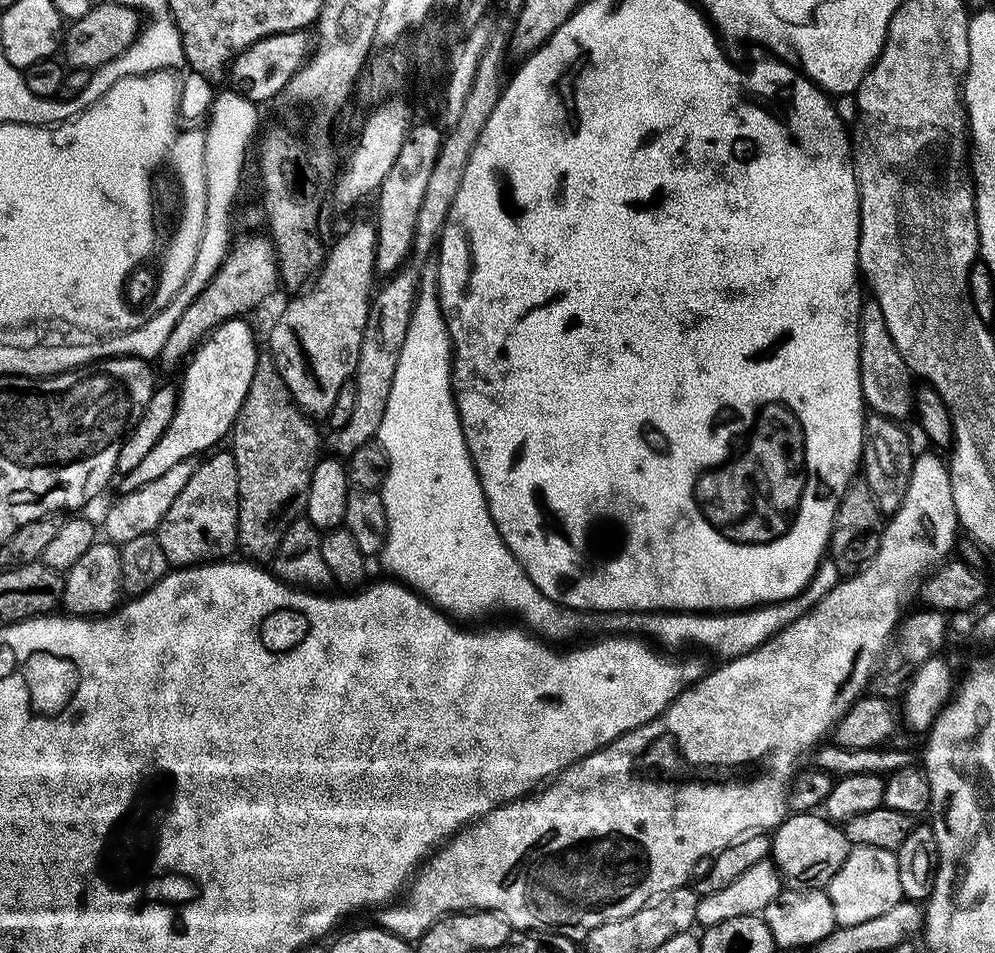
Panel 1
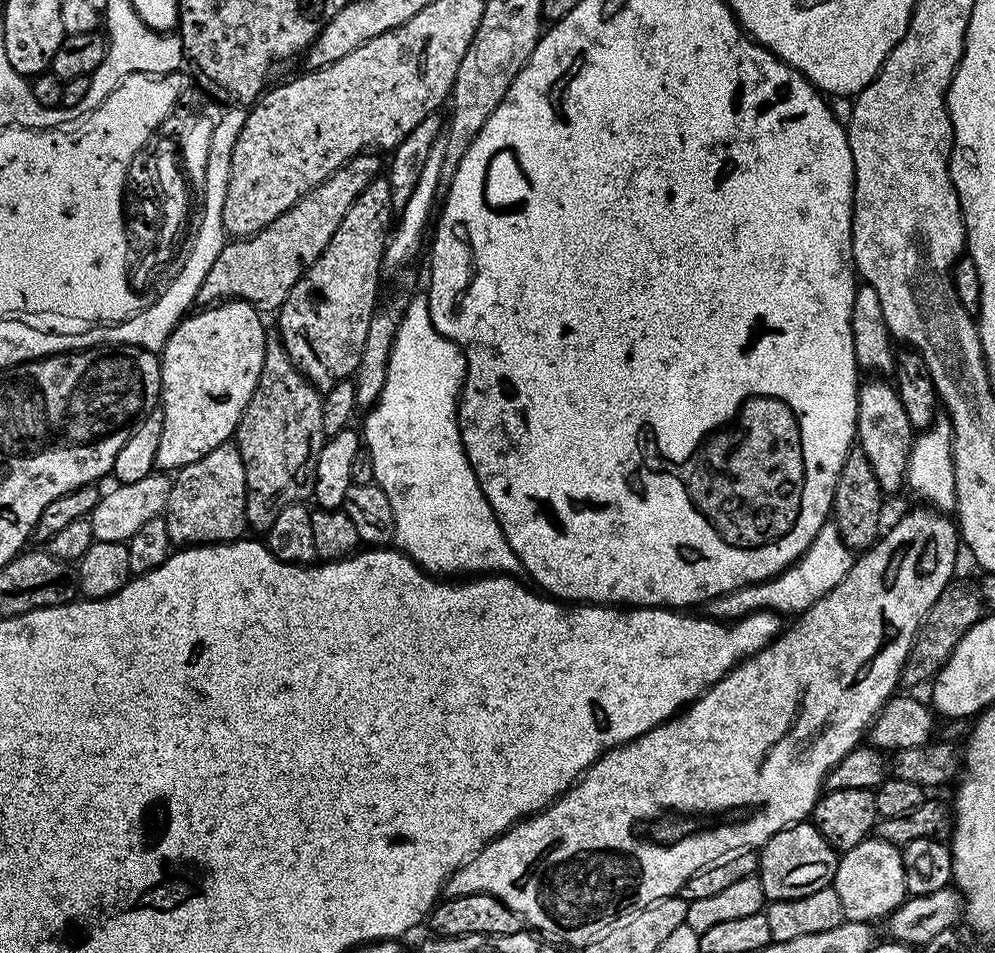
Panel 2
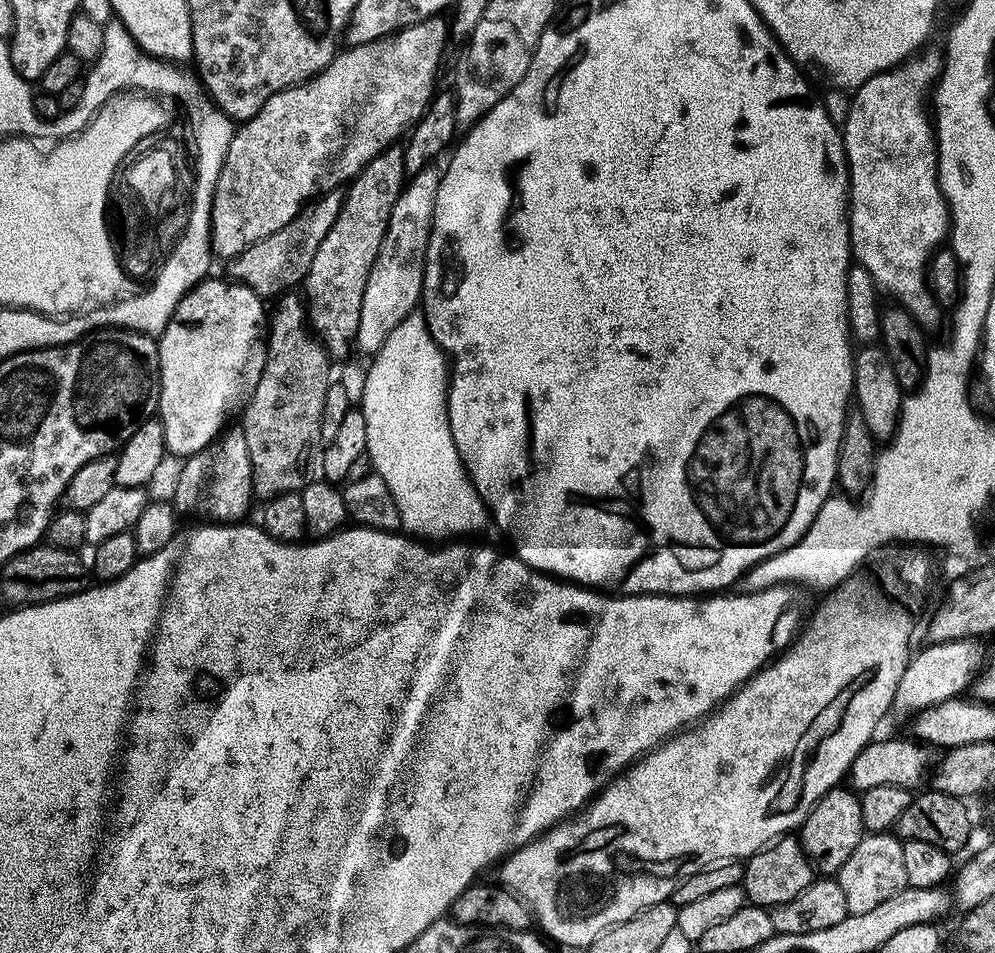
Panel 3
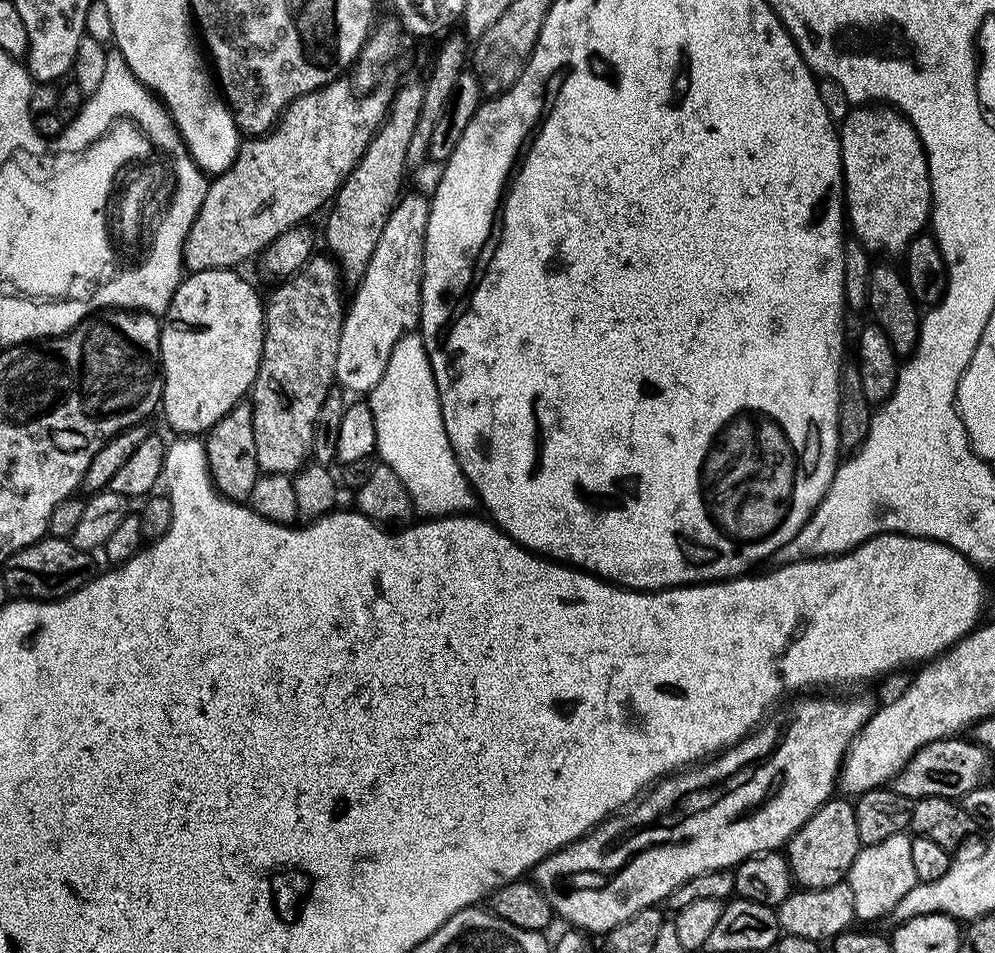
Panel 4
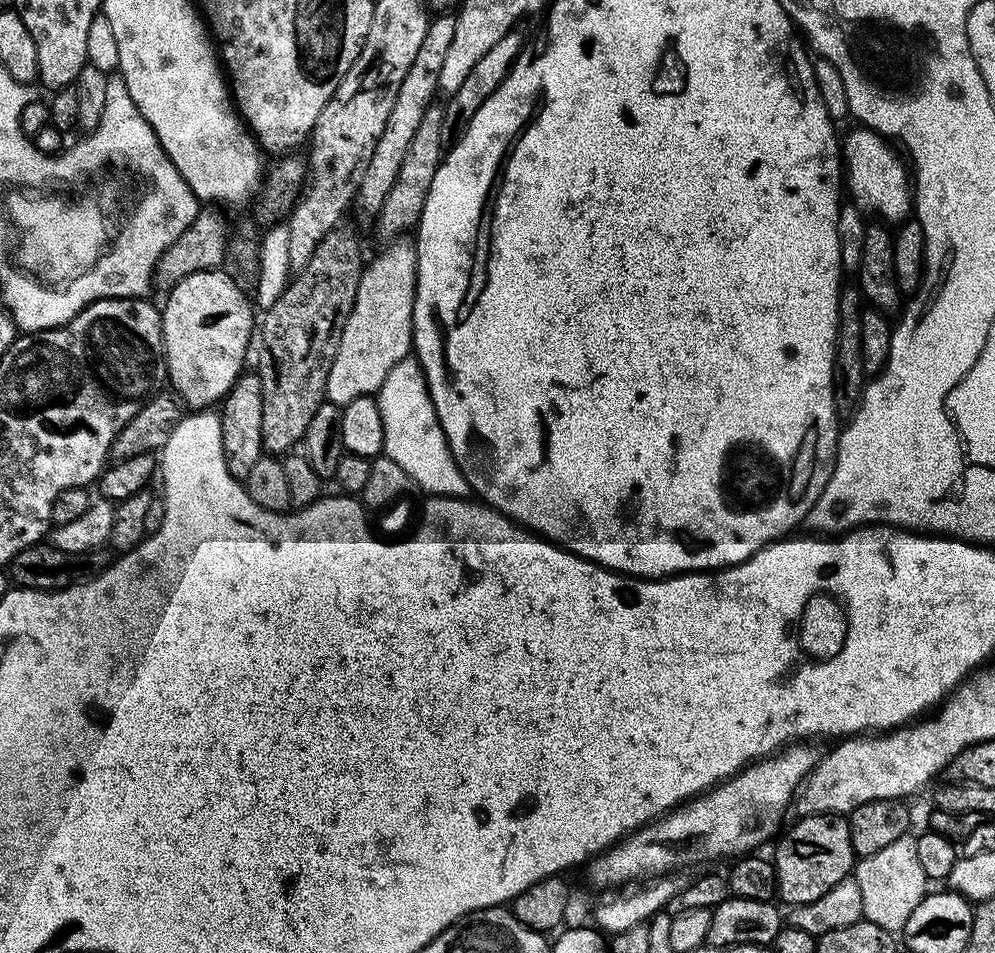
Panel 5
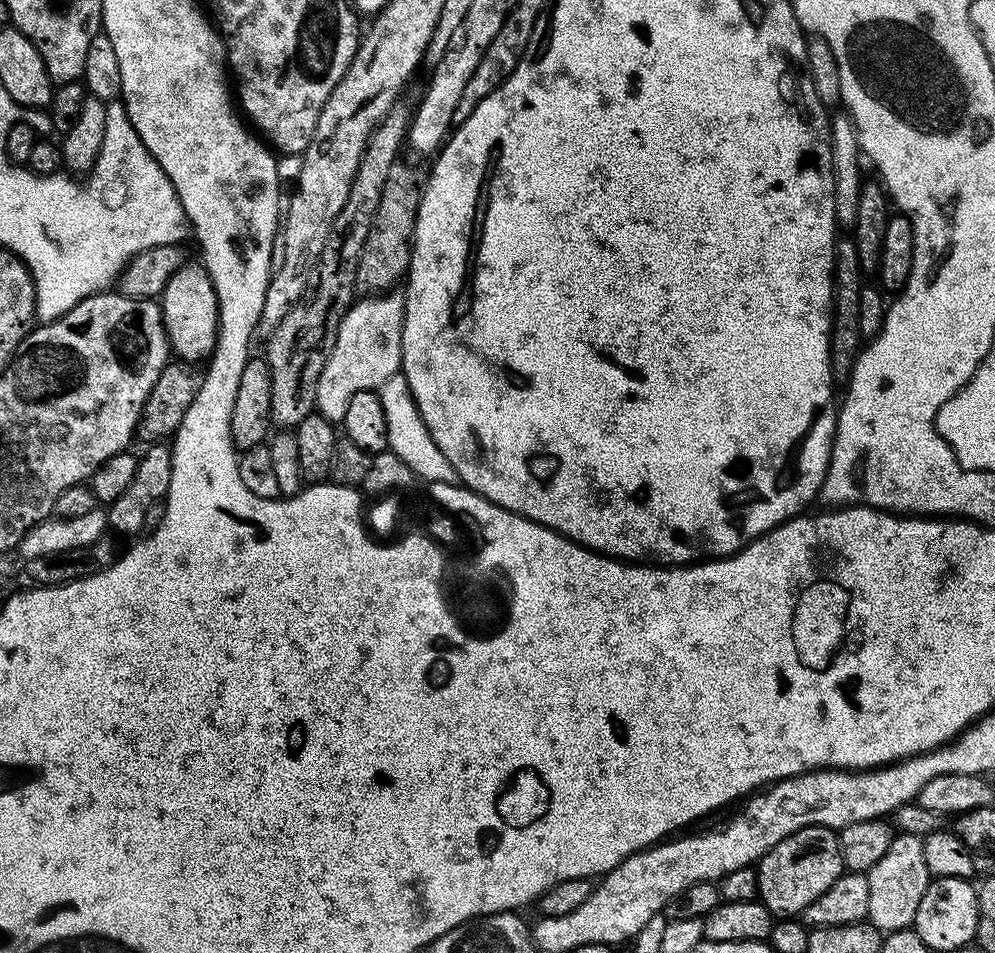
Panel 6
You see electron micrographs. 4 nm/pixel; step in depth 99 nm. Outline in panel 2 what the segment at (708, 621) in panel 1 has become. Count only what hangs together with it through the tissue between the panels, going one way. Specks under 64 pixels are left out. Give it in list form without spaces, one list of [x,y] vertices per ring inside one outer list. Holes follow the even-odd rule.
[[[829,522],[822,526],[822,530],[818,530],[814,542],[810,542],[808,549],[795,564],[762,584],[751,584],[709,600],[706,605],[707,615],[714,620],[735,622],[755,612],[774,612],[784,618],[799,614],[814,606],[814,602],[818,602],[826,594],[830,594],[830,590],[838,586],[842,578],[846,578],[852,568],[853,559],[852,549],[842,542],[835,523]]]

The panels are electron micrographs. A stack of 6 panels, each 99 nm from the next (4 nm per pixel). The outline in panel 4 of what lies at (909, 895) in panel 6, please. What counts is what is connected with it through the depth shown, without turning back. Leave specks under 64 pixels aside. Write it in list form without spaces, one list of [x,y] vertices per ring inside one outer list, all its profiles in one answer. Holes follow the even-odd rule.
[[[899,832],[883,842],[865,844],[850,866],[846,882],[854,894],[854,914],[857,921],[880,920],[891,917],[894,906],[902,902],[918,882],[914,874],[914,861],[910,846],[912,836],[908,832]]]

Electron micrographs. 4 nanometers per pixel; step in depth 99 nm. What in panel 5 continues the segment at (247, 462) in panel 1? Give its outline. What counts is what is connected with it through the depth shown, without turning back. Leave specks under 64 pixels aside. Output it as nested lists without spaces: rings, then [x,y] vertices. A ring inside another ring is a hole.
[[[337,226],[330,230],[330,234],[326,234],[326,238],[322,238],[322,242],[318,242],[318,250],[314,250],[314,258],[310,258],[308,265],[302,271],[295,273],[289,279],[287,288],[281,297],[274,302],[274,306],[270,306],[268,311],[263,313],[264,321],[258,324],[258,340],[260,336],[260,368],[258,367],[258,375],[262,382],[262,442],[264,443],[264,451],[268,454],[288,454],[293,451],[292,448],[303,441],[306,434],[306,426],[310,426],[310,418],[314,418],[314,410],[318,410],[320,404],[326,400],[326,382],[330,374],[330,366],[334,362],[334,358],[338,354],[338,346],[342,338],[342,330],[346,326],[346,322],[352,313],[354,306],[354,298],[358,294],[358,282],[360,274],[364,270],[366,263],[365,257],[360,257],[360,240],[356,237],[356,232],[352,228],[344,228],[345,226]]]

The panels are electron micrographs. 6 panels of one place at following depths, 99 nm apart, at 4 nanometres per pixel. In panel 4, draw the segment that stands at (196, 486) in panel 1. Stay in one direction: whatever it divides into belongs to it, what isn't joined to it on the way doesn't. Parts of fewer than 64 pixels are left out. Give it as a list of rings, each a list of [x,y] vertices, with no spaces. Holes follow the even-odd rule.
[[[251,403],[235,404],[226,414],[222,414],[213,428],[208,429],[203,437],[208,472],[212,475],[212,483],[220,495],[228,500],[247,502],[254,490],[254,482],[262,474],[258,466],[258,454],[254,450],[254,414]]]

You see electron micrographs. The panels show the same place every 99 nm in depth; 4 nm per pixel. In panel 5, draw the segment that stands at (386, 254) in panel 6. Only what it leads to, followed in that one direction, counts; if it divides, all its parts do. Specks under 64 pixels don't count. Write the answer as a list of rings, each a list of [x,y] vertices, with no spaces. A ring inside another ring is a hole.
[[[433,102],[418,125],[414,139],[406,149],[406,159],[402,166],[398,166],[398,178],[394,178],[394,186],[390,194],[386,194],[386,202],[382,202],[382,210],[375,218],[374,227],[378,235],[400,238],[419,225],[420,215],[426,206],[426,194],[430,194],[430,182],[434,182],[434,174],[446,155],[446,145],[442,142],[443,113],[443,107]]]

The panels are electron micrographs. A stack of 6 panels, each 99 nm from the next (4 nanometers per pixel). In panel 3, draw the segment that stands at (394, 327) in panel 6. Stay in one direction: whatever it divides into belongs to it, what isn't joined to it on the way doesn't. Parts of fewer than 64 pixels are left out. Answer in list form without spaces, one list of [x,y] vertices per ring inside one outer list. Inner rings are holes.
[[[429,166],[418,170],[418,174],[408,176],[398,194],[398,202],[394,202],[394,210],[390,210],[390,222],[386,226],[386,238],[382,238],[382,247],[378,250],[378,258],[374,258],[374,266],[370,266],[370,278],[366,282],[366,290],[362,294],[362,314],[358,314],[358,332],[355,347],[367,354],[375,354],[386,342],[390,330],[411,312],[417,311],[424,295],[424,263],[428,257],[428,243],[432,233],[432,219],[436,195],[440,185],[441,169]]]

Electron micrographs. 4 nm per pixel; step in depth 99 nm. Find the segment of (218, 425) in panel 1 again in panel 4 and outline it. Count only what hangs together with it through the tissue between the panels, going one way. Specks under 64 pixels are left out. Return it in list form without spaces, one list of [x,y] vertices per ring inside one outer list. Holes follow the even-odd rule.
[[[230,268],[202,270],[185,275],[170,302],[165,323],[160,329],[160,366],[164,374],[162,413],[176,434],[196,438],[213,428],[235,404],[251,393],[258,374],[264,345],[265,301],[256,288]]]

